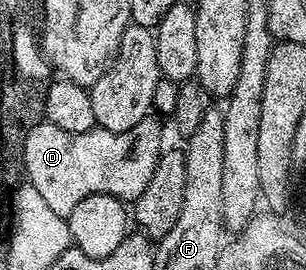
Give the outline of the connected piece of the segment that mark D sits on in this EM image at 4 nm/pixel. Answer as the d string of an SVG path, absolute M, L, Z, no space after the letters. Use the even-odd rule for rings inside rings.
M154 114L146 115L125 133L106 131L98 125L85 133L65 133L65 129L57 129L52 123L39 124L38 131L30 132L27 162L49 209L66 217L87 195L112 195L124 201L141 197L165 147L163 127L158 121Z

